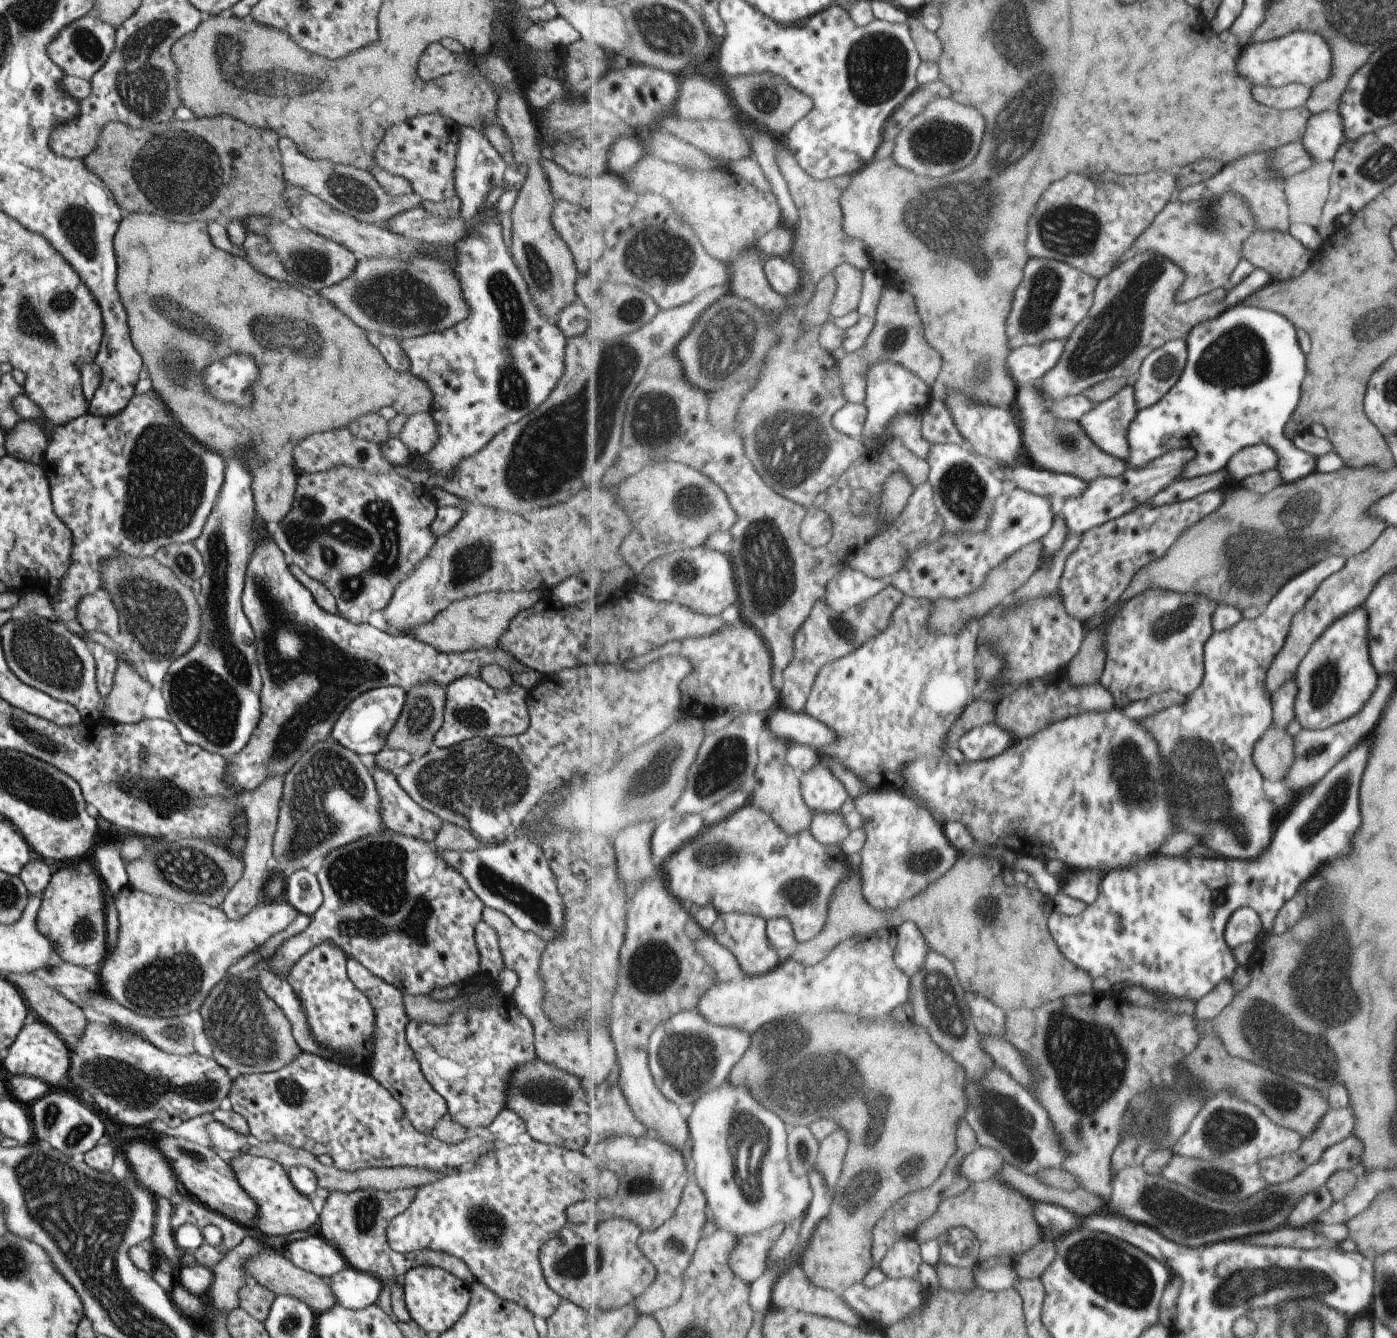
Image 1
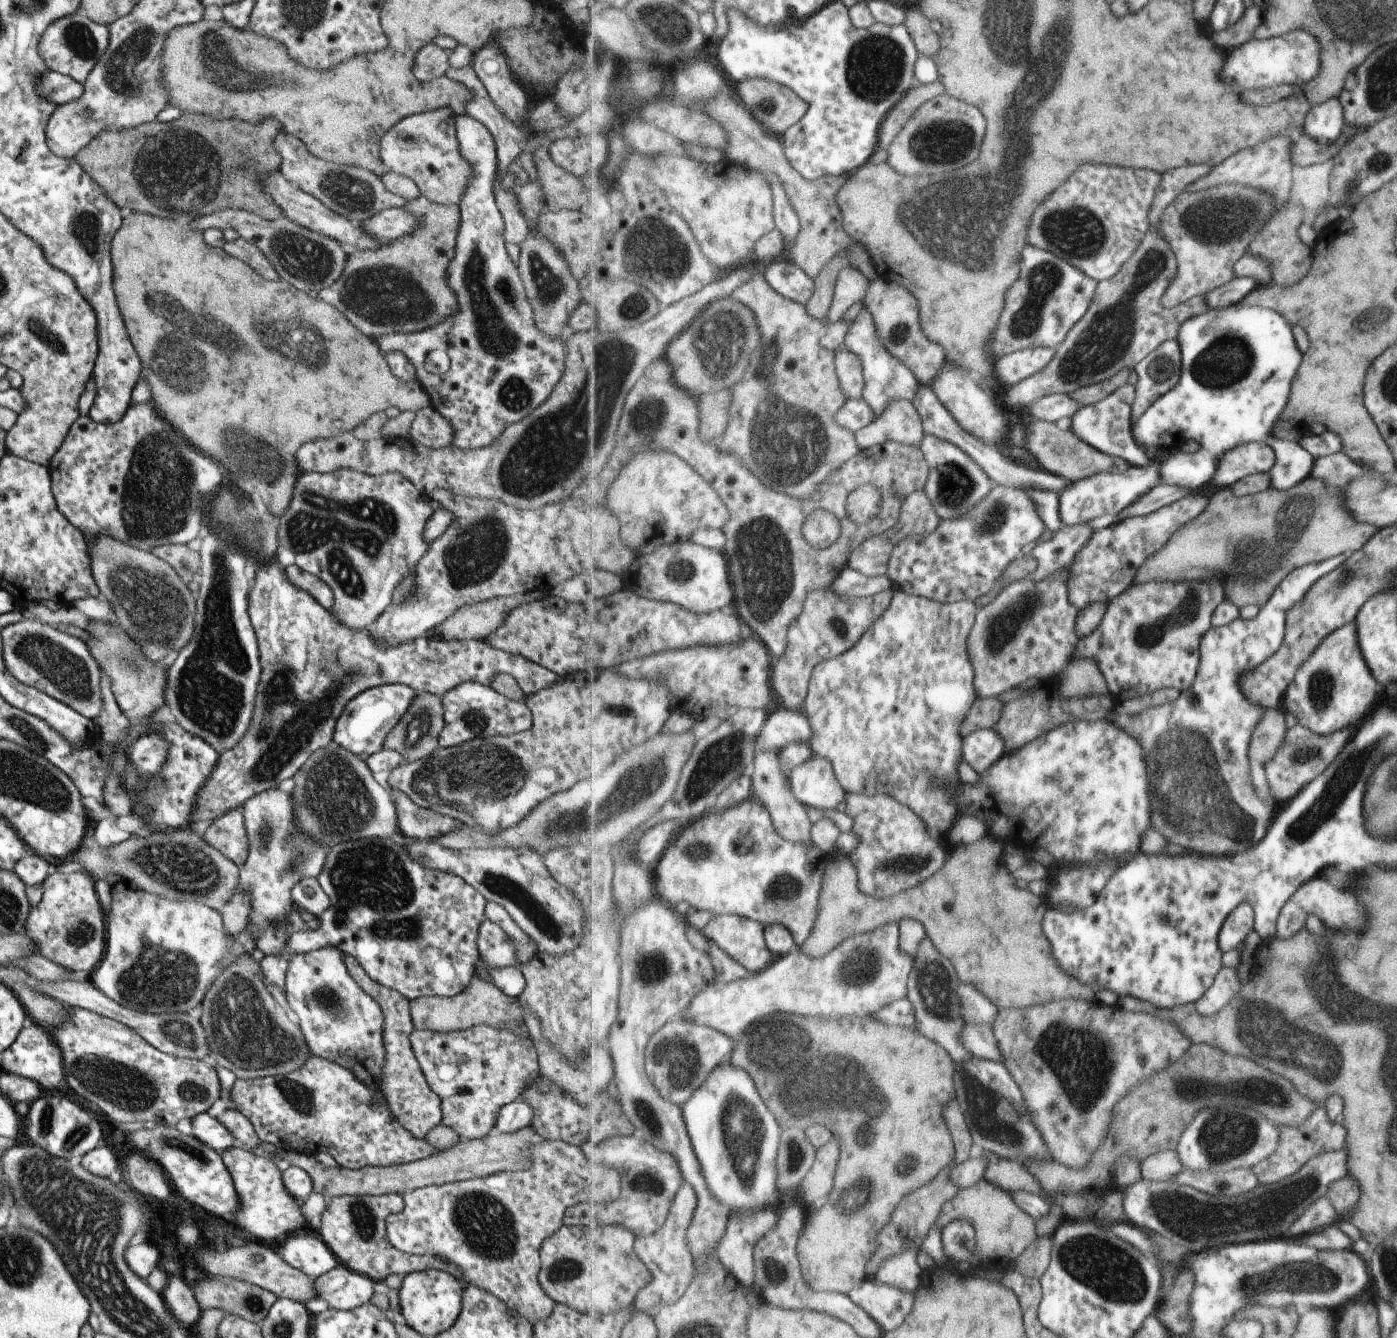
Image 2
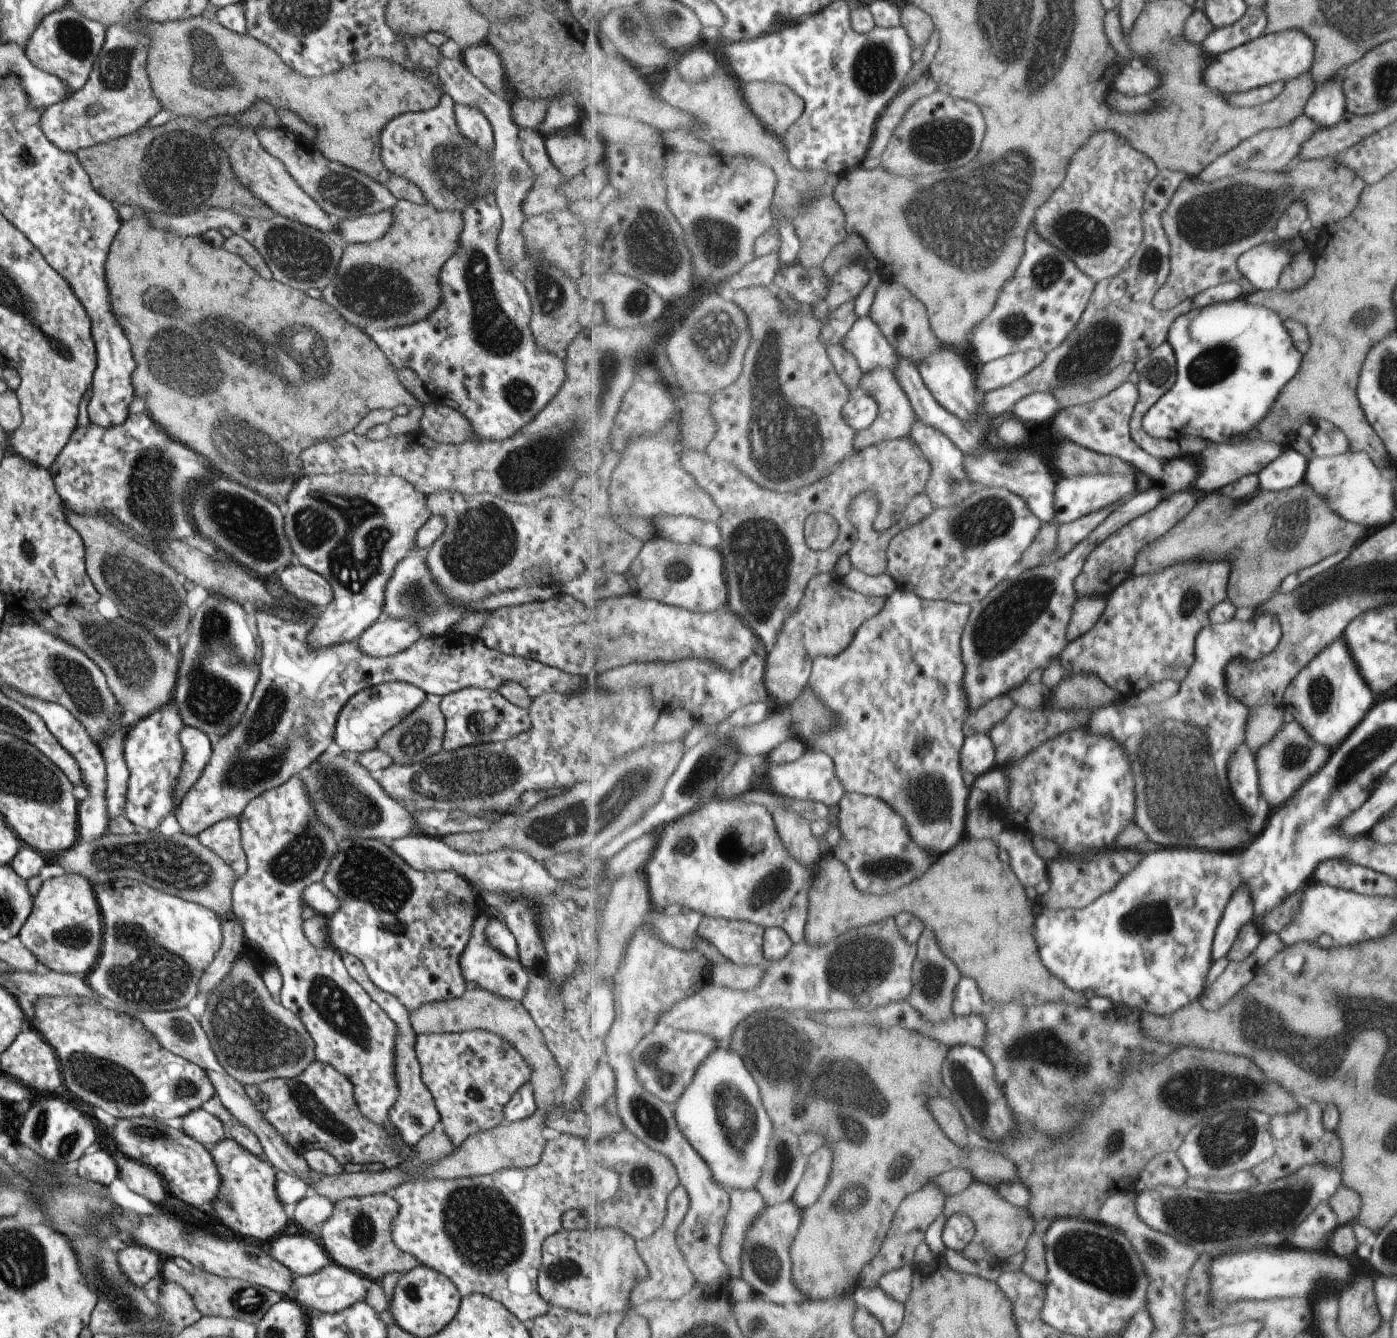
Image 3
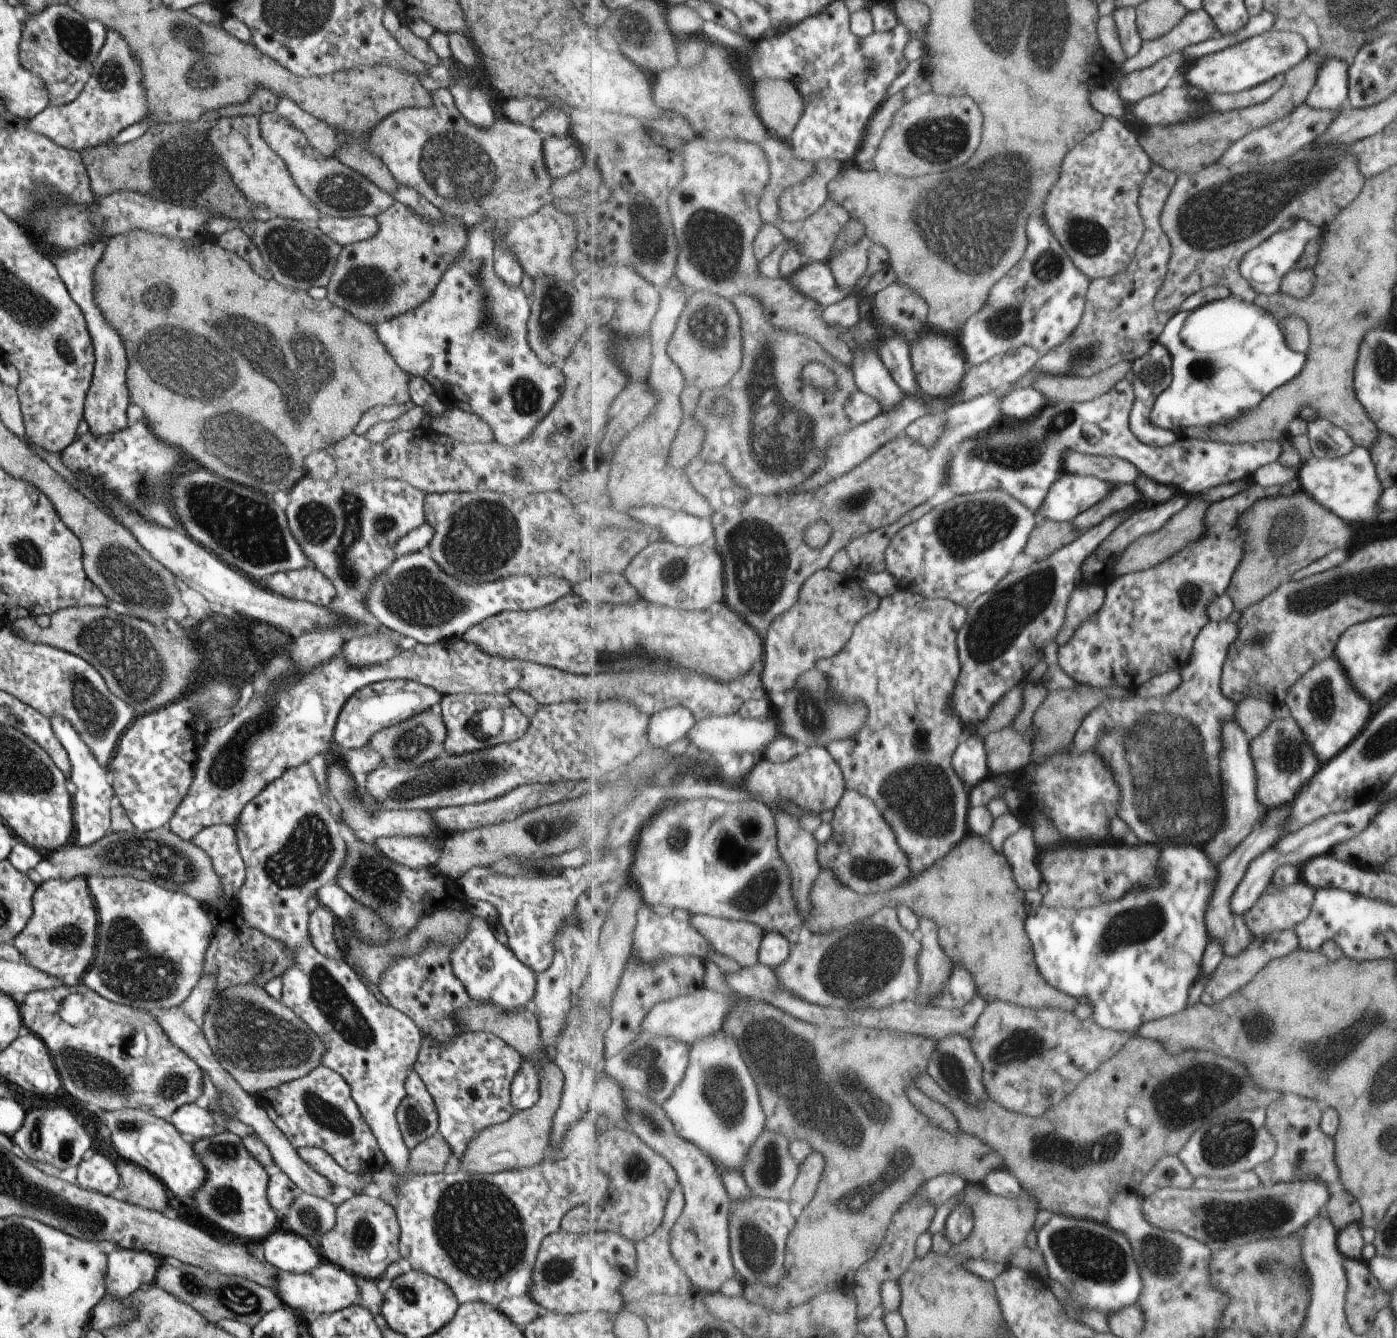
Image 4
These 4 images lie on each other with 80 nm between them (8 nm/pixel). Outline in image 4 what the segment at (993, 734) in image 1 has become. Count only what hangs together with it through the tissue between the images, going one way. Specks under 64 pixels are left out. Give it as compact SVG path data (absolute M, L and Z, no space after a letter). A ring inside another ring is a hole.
M978 736L965 738L954 752L952 764L956 773L966 784L966 788L973 788L979 782L991 777L988 769L988 754L985 739Z

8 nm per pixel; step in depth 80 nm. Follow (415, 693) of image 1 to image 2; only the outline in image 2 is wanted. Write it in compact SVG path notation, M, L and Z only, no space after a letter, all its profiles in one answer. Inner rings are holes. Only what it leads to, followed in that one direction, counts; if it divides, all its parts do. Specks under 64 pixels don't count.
M416 693L399 722L383 739L382 748L398 752L403 762L410 763L429 756L438 746L438 734L444 725L440 696L431 693Z

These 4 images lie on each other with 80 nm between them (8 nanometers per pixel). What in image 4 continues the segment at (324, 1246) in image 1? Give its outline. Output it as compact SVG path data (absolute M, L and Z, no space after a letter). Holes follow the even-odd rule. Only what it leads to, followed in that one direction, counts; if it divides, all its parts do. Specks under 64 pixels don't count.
M271 1231L263 1240L259 1242L259 1244L266 1263L271 1267L274 1267L275 1270L300 1275L307 1272L310 1268L315 1268L317 1264L323 1260L322 1258L317 1258L315 1250L311 1248L311 1245L309 1245L303 1237L296 1235L291 1231Z

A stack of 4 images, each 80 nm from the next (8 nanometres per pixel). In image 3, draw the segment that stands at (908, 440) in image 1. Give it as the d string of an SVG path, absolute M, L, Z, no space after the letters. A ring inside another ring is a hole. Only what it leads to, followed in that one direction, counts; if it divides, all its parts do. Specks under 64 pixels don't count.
M879 367L878 370L863 371L860 392L865 392L875 397L880 409L875 422L873 422L869 428L857 432L854 438L854 446L857 449L866 449L868 446L876 445L887 438L900 439L903 437L910 437L911 429L914 427L915 421L919 418L916 416L910 398L903 390L898 378L891 369Z

